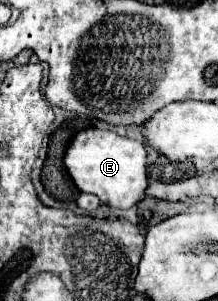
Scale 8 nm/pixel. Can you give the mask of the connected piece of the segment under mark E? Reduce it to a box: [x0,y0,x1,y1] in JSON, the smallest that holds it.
[65,129,147,209]

